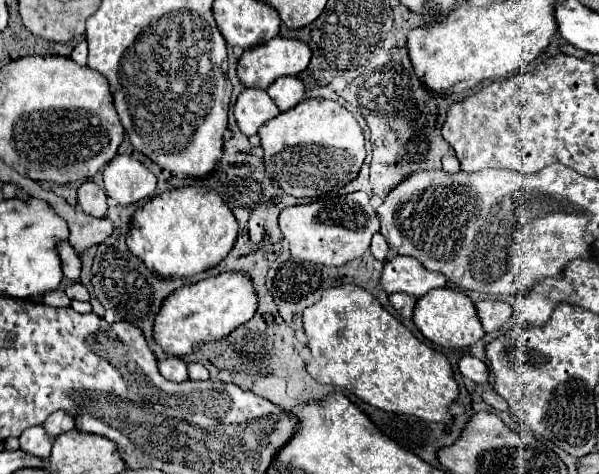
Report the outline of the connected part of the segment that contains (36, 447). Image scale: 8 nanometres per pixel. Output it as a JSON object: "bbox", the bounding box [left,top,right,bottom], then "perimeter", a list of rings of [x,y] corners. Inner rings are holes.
{"bbox":[20,426,52,458],"perimeter":[[[32,426],[22,432],[20,436],[20,448],[32,456],[48,458],[52,450],[52,438],[44,430],[44,426]]]}

